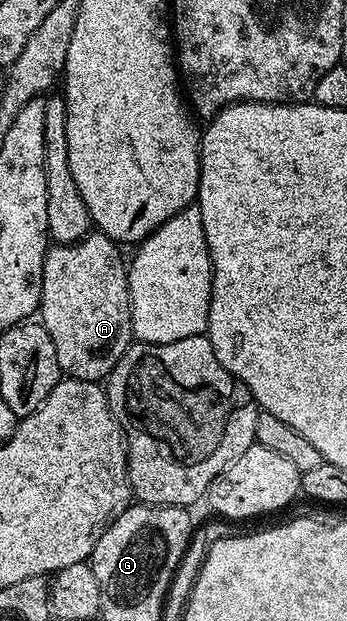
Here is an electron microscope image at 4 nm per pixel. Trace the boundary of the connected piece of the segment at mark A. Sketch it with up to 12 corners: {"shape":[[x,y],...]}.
{"shape":[[53,244],[38,317],[61,374],[103,382],[133,344],[121,246]]}

